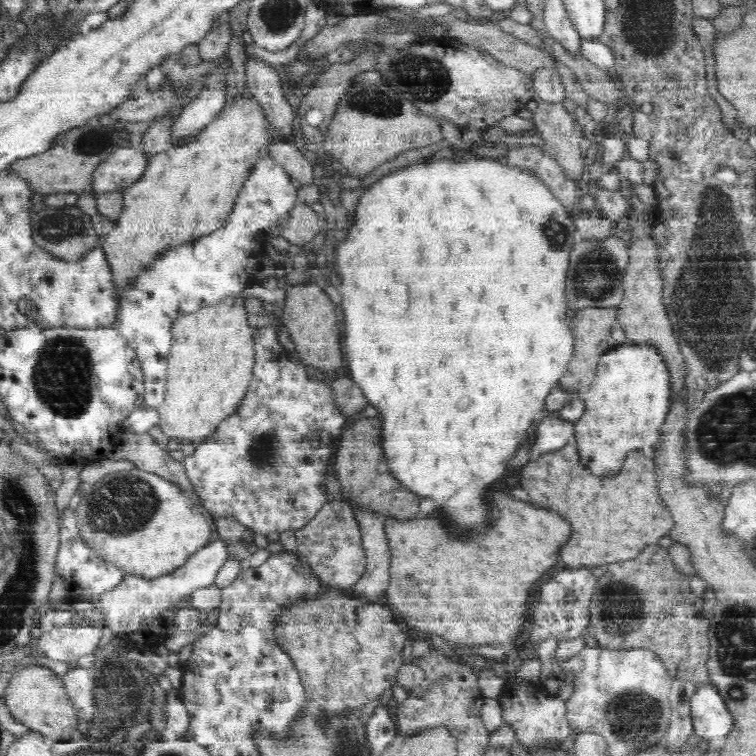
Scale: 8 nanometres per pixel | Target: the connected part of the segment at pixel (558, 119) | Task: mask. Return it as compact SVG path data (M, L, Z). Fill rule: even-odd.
M540 100L532 120L537 132L545 140L545 151L550 153L565 170L568 177L577 182L583 172L584 157L579 149L584 138L582 124L577 116L570 114L561 102Z

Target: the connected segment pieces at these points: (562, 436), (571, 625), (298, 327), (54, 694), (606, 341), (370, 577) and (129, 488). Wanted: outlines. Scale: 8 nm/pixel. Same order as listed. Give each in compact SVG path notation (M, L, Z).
M553 414L544 418L537 426L536 446L544 452L558 450L574 442L575 424Z
M566 568L554 573L551 579L542 585L538 602L532 608L528 631L533 642L541 642L550 636L557 637L558 640L570 640L583 635L588 626L588 606L591 605L594 582L596 579L588 568Z
M304 283L286 290L285 305L283 308L283 324L286 326L286 345L290 348L295 359L302 361L304 366L313 366L321 372L336 374L342 366L342 347L340 328L336 319L334 303L324 290L318 288L320 284Z
M28 664L10 678L3 696L8 710L17 722L40 733L47 741L65 741L74 736L78 715L67 695L61 676L46 666Z
M586 307L577 309L574 317L570 318L569 327L573 332L573 354L567 364L564 376L559 385L570 390L585 391L597 372L597 364L602 354L615 347L612 341L612 329L617 324L617 307L596 308Z
M356 511L362 526L363 545L366 549L367 567L362 578L352 587L353 598L368 603L382 602L389 586L391 550L383 520L377 516Z
M134 467L132 471L116 470L115 472L110 472L94 485L87 487L84 493L84 496L80 499L77 509L75 510L78 514L78 529L80 536L88 547L90 547L100 558L120 567L125 575L136 575L150 580L170 574L173 570L185 565L189 561L189 558L195 555L202 547L210 543L210 538L212 538L212 524L210 524L208 518L200 512L200 510L202 510L201 506L195 505L191 501L190 496L182 492L176 484L164 480L164 478L158 476L158 474L144 472L144 470L136 467Z

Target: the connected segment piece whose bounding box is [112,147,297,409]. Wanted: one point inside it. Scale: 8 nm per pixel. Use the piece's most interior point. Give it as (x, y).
(224, 262)

